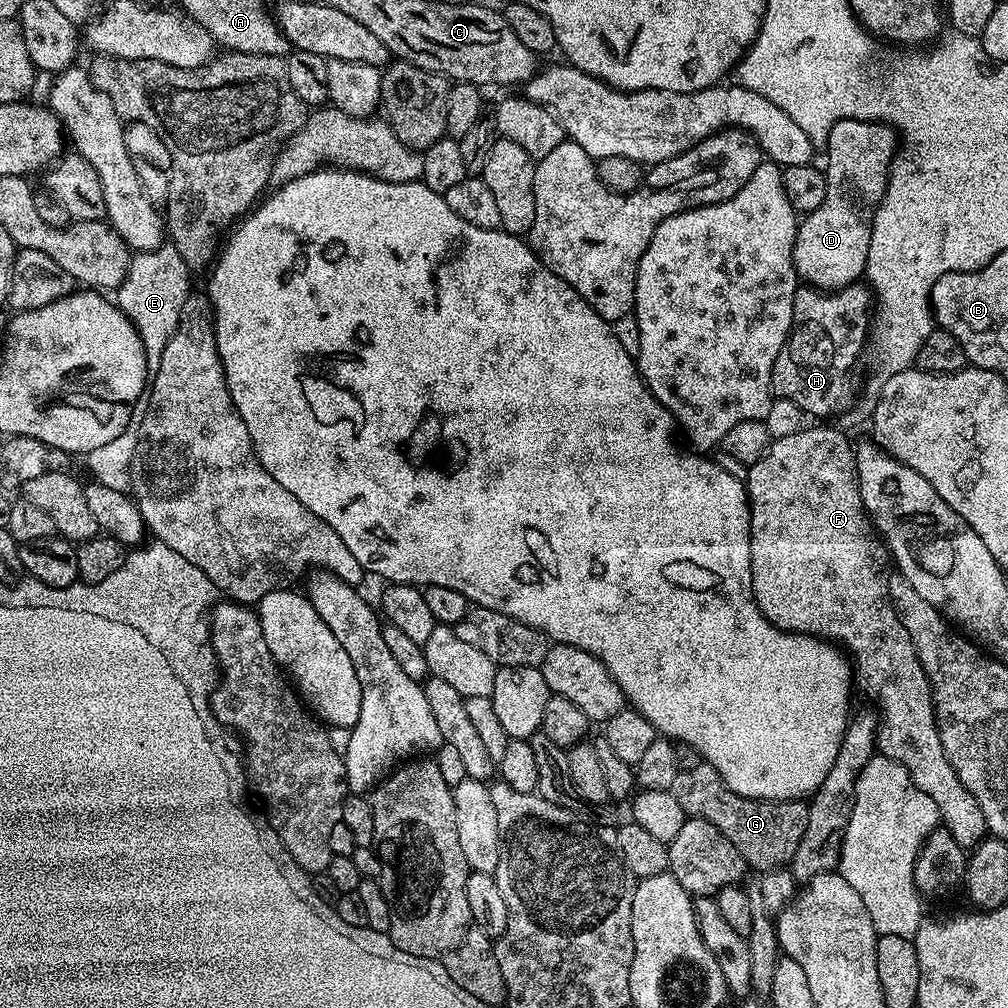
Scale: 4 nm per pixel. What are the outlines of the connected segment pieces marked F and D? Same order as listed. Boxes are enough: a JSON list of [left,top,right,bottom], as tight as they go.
[[746,426,989,850],[792,120,898,290]]

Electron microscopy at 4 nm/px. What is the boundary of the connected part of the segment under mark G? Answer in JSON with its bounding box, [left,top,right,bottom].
[670,762,808,874]

